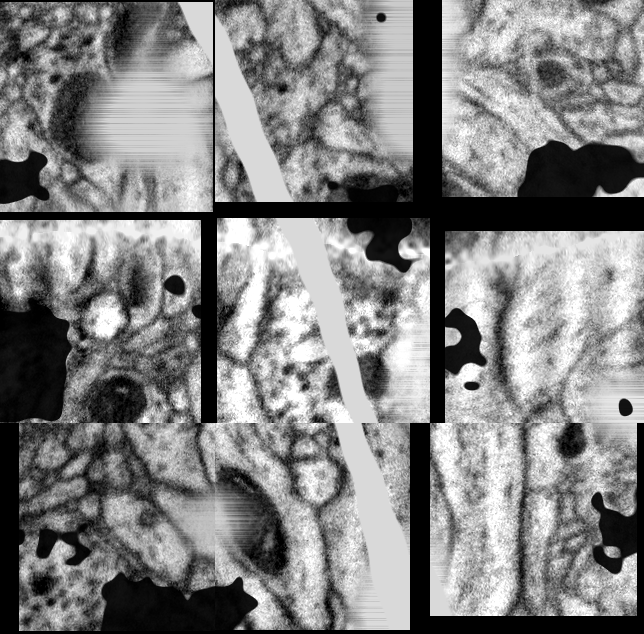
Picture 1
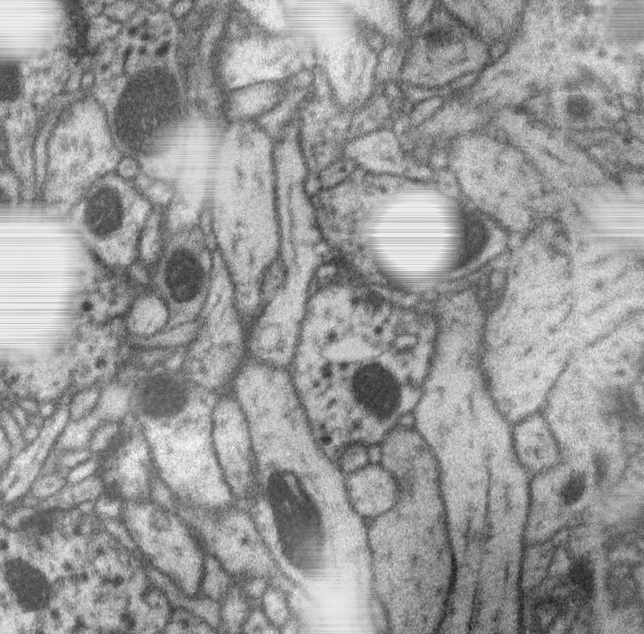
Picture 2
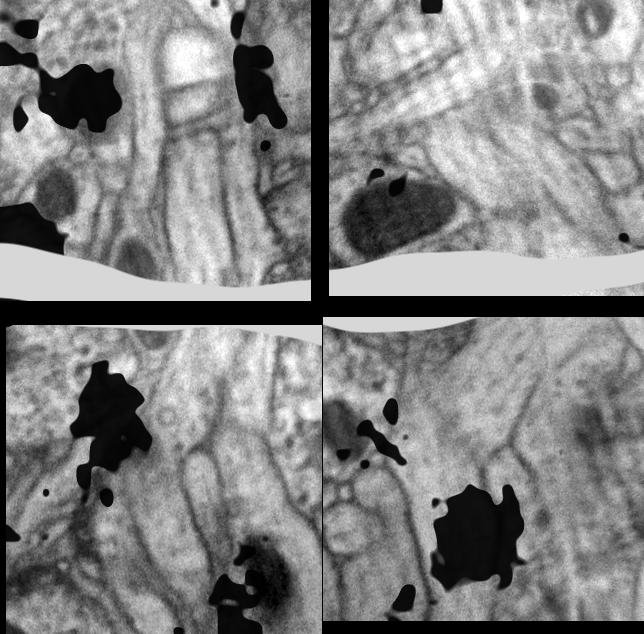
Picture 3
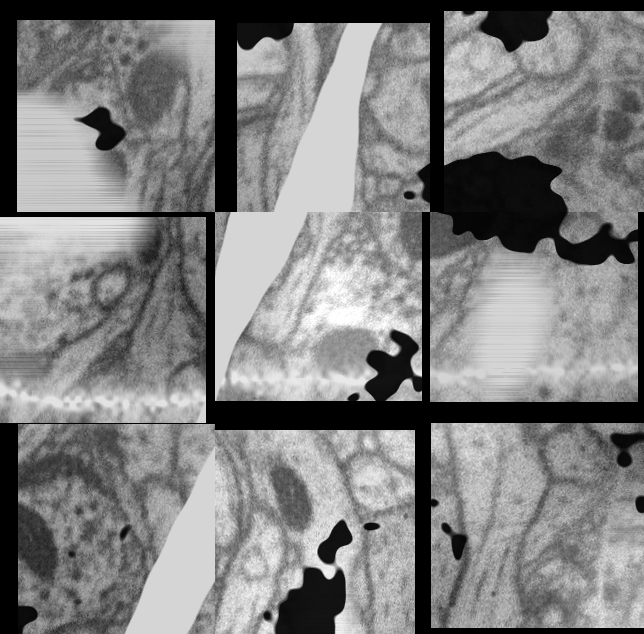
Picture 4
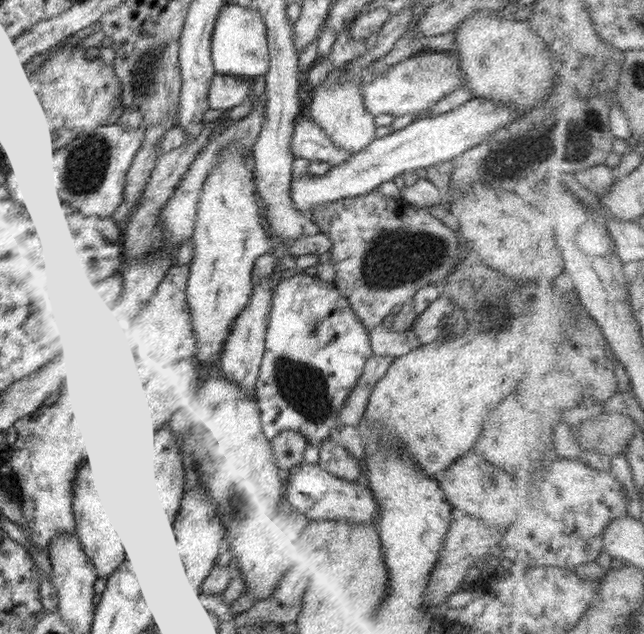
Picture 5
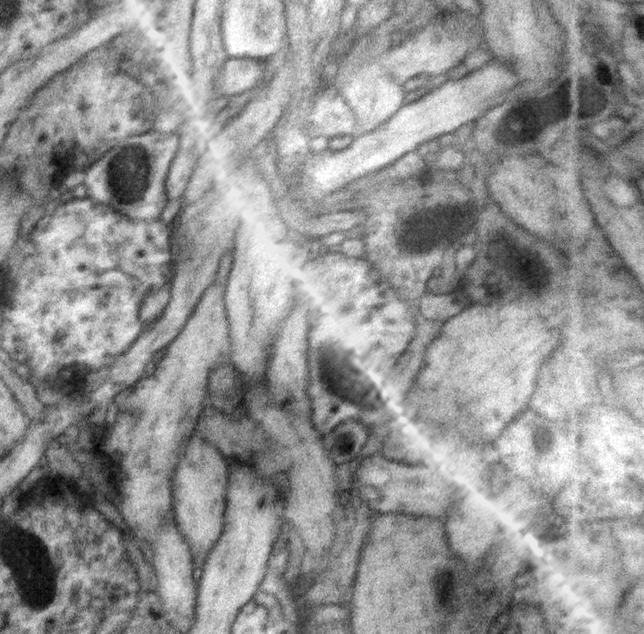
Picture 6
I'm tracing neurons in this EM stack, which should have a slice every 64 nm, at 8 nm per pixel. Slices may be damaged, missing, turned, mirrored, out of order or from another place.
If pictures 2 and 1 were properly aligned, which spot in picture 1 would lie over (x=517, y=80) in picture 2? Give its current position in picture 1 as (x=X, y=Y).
(x=488, y=46)

